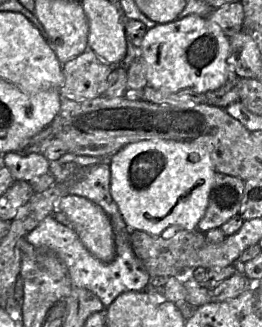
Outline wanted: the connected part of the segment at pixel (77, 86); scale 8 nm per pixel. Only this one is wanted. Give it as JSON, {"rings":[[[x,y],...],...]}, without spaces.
{"rings":[[[87,49],[63,64],[64,82],[60,88],[60,96],[74,101],[104,96],[113,66]]]}

